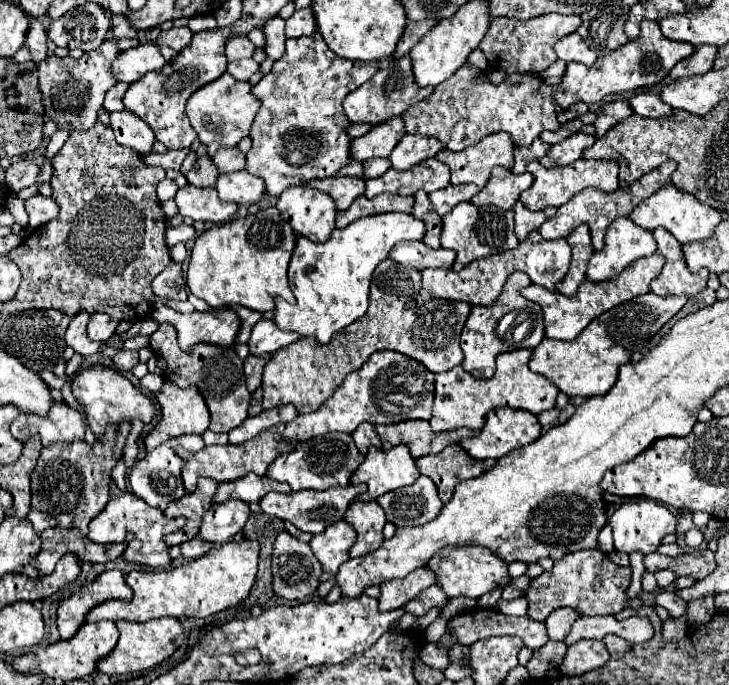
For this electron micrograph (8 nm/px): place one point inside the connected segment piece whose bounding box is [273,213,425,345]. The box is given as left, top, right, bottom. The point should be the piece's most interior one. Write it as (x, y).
(330, 281)

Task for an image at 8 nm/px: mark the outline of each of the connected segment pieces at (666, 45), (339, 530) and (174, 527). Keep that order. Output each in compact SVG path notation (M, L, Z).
M643 21L641 33L635 41L627 41L625 45L617 47L615 51L609 51L605 57L597 59L591 67L585 67L581 63L569 63L565 69L565 75L555 91L555 101L561 109L567 109L569 105L577 101L585 103L599 103L605 95L611 93L623 93L623 91L637 91L641 87L651 87L665 79L669 69L673 69L675 63L689 57L695 51L689 43L679 43L667 39L657 21Z
M337 521L329 525L323 533L313 535L309 545L313 549L313 555L319 559L323 567L321 581L337 575L339 565L349 559L349 547L353 545L355 537L357 533L345 521Z
M111 483L111 499L107 507L89 523L89 539L95 543L121 543L125 541L125 535L131 531L133 541L129 543L129 549L125 551L123 559L147 565L147 567L169 567L171 557L169 557L169 547L163 543L163 535L175 533L185 525L183 517L177 519L167 519L161 509L149 507L143 499L135 497L129 491L121 491L115 483Z

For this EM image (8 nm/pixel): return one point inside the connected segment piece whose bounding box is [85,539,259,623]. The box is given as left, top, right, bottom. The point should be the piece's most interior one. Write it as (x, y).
(222, 578)

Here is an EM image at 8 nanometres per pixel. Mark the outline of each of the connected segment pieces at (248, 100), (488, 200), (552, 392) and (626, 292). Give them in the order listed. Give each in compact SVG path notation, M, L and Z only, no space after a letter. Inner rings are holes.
M225 71L219 79L203 85L189 97L187 117L191 121L191 127L197 131L201 143L207 145L207 153L213 155L213 151L217 151L219 147L235 147L243 137L249 135L249 129L259 111L259 105L261 103L251 93L251 85L245 81L233 79Z
M495 167L487 185L471 199L473 205L495 205L501 209L511 209L519 195L533 183L531 173L515 175L505 167Z
M515 349L497 355L497 371L491 379L479 381L469 375L463 367L455 367L447 373L435 375L435 399L433 417L429 419L433 431L449 431L455 427L469 427L479 431L485 423L485 415L497 407L527 409L531 413L541 413L555 407L559 389L543 375L529 371L527 363L531 359L531 349Z
M655 253L655 255L649 255L649 257L637 259L635 263L625 267L615 279L597 281L597 283L587 279L587 281L581 283L581 297L577 297L577 295L567 297L567 295L561 295L559 291L549 291L541 285L529 285L529 287L521 289L521 295L525 295L525 299L531 299L537 305L541 305L545 337L559 339L559 341L571 341L585 329L585 325L589 325L601 313L609 311L611 307L617 307L619 303L631 301L637 295L649 293L649 283L651 283L651 279L655 279L661 273L663 263L665 263L665 259L661 259L661 255Z

